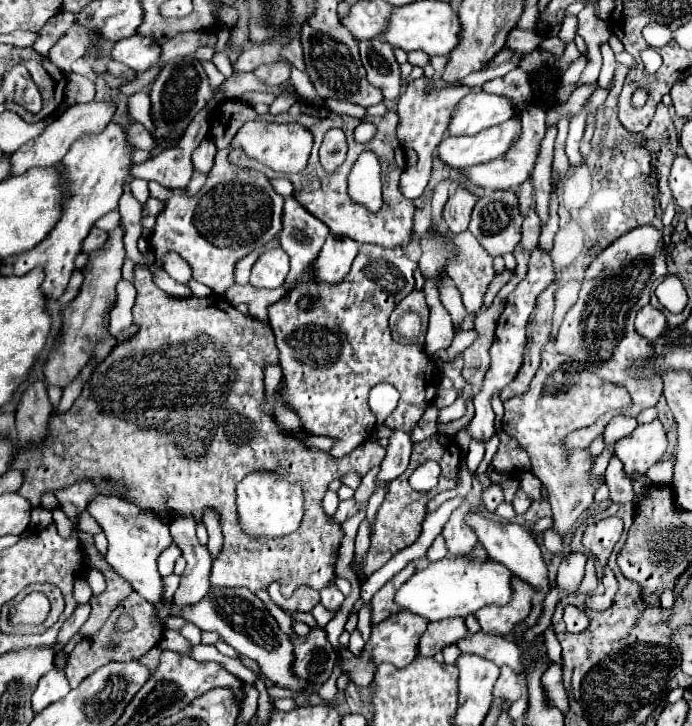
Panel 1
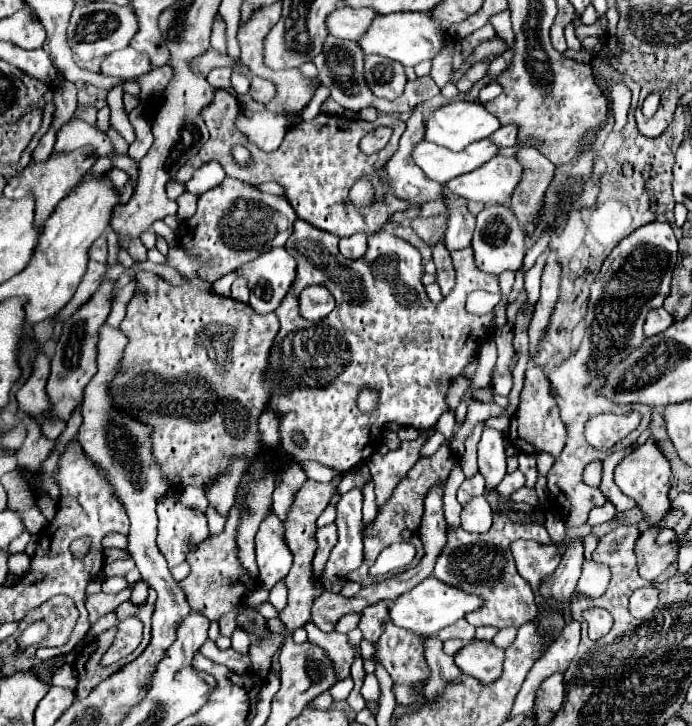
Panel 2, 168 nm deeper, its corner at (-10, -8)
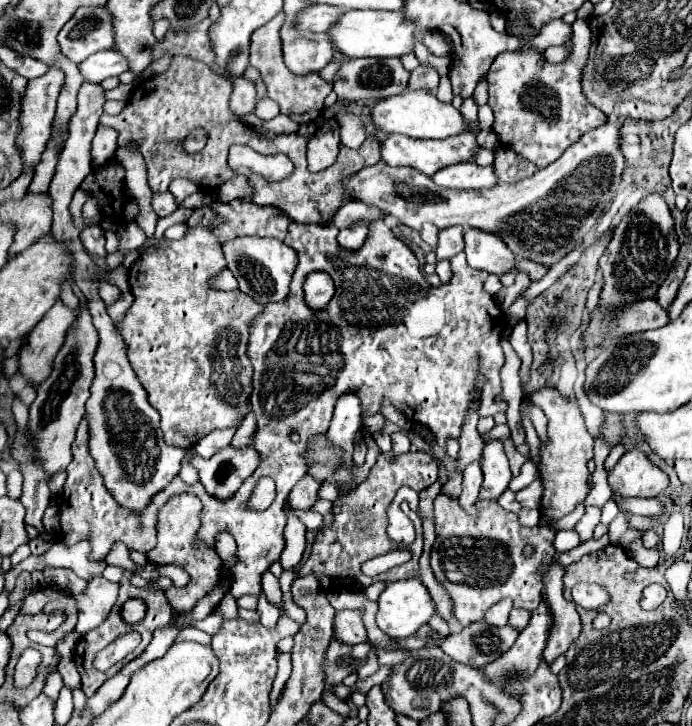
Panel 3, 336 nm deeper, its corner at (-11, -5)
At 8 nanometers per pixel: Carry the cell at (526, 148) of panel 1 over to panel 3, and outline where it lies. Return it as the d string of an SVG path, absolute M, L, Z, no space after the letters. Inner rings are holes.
M458 162L440 168L432 180L442 188L460 188L460 190L478 190L492 188L496 176L492 166L478 166L476 162Z

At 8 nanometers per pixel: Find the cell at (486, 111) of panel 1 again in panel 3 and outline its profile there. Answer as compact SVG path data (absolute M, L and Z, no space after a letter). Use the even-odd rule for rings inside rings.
M404 90L402 94L382 98L374 104L370 116L378 130L384 130L388 134L398 132L410 138L448 138L466 132L462 114L452 104L440 102L434 94L426 90Z

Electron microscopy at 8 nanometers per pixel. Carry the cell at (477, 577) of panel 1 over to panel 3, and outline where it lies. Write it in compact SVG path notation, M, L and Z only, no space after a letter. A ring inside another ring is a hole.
M408 578L408 580L390 582L386 586L386 590L380 594L376 624L390 638L406 638L406 636L414 634L422 624L426 624L432 614L434 614L434 602L432 602L426 586L420 582L420 578Z

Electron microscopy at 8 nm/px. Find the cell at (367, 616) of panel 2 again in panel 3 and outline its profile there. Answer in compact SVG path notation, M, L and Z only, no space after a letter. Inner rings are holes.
M342 610L336 612L336 620L334 620L334 640L342 642L342 644L360 644L366 642L366 628L362 624L362 614L356 610Z

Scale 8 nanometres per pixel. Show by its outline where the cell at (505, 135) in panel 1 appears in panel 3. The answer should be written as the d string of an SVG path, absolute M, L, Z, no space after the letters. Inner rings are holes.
M466 132L444 140L414 140L414 138L404 138L402 134L390 134L382 142L380 150L382 150L382 160L388 162L388 166L410 166L426 176L432 176L434 170L440 170L440 166L450 166L452 162L464 162L464 160L470 162L478 150L478 144L476 138Z

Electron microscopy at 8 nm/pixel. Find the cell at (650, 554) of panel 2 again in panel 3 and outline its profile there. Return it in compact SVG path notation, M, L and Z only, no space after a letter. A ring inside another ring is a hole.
M636 538L636 542L632 542L628 546L628 552L638 562L638 566L642 566L642 568L654 568L654 566L658 566L660 552L656 548L652 548L652 550L644 548L642 542L640 542L640 538Z

